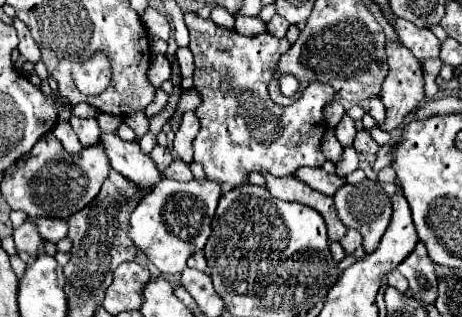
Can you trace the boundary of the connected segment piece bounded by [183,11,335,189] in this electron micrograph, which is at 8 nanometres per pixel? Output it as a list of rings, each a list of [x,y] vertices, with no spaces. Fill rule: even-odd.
[[[193,11],[183,15],[191,35],[189,49],[195,57],[193,83],[203,99],[195,111],[201,129],[193,141],[193,161],[203,165],[205,175],[221,183],[223,189],[235,189],[249,183],[249,173],[255,171],[287,177],[303,165],[323,167],[327,161],[319,149],[327,131],[323,109],[333,103],[333,87],[313,83],[303,91],[299,101],[289,107],[279,107],[271,101],[267,83],[277,59],[291,47],[287,39],[277,39],[269,33],[245,37]]]

